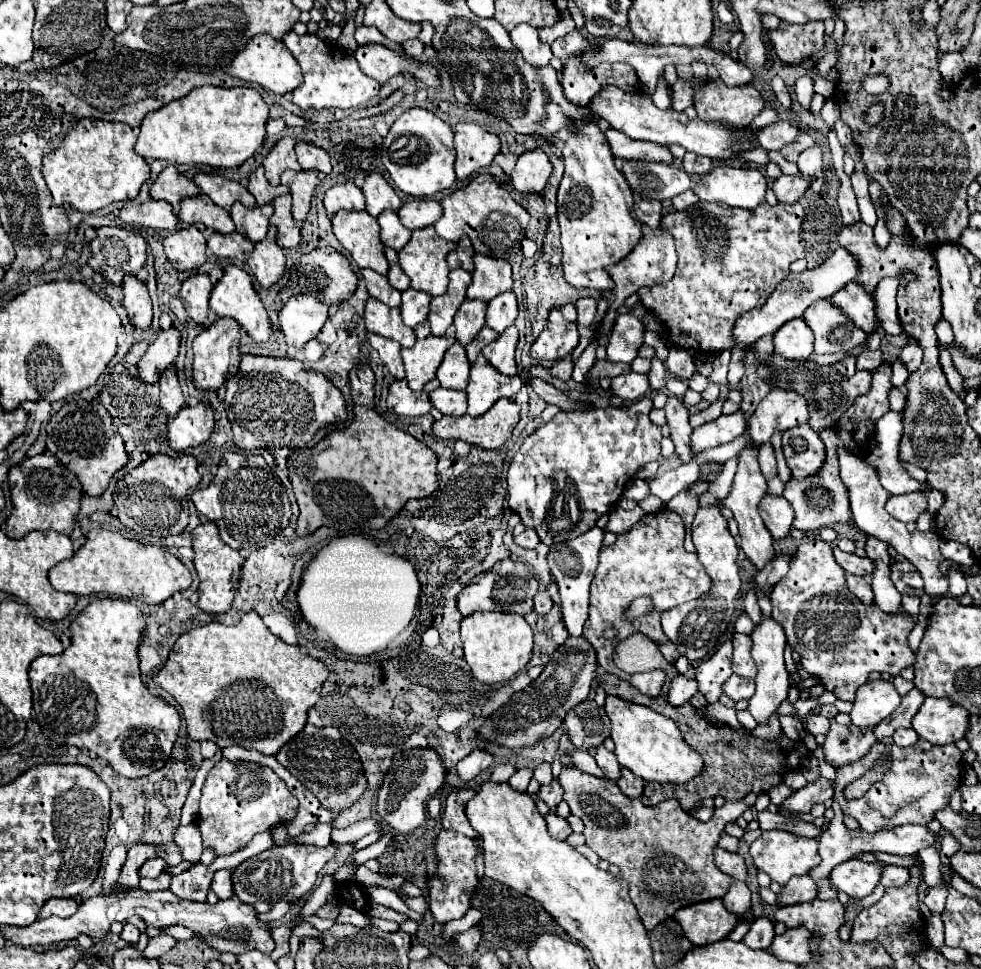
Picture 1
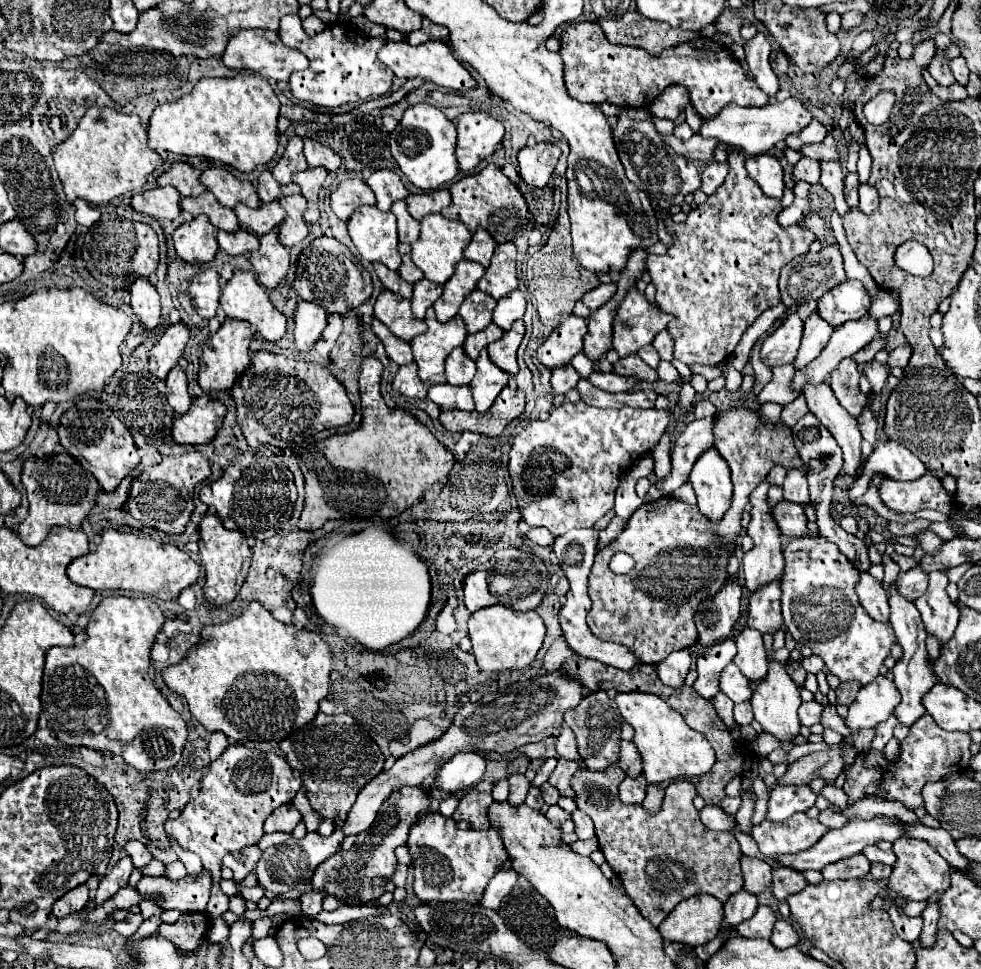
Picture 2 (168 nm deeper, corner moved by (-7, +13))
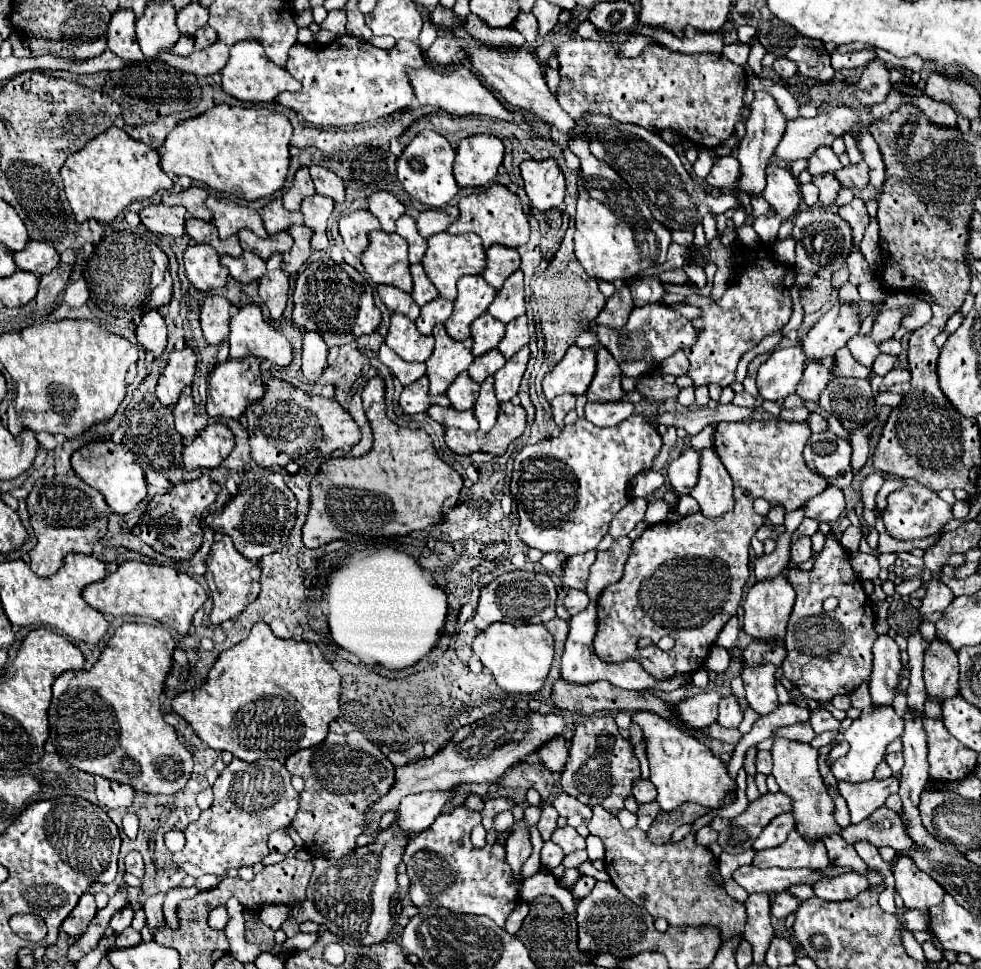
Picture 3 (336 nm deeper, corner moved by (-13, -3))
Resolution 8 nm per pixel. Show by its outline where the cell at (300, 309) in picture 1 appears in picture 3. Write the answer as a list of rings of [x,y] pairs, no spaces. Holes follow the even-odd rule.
[[[305,332],[303,336],[303,376],[315,382],[327,366],[327,344],[319,332]]]

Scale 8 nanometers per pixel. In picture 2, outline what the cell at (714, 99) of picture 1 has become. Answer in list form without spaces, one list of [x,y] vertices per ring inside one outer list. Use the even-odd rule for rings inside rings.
[[[571,22],[563,26],[559,42],[565,88],[569,96],[579,102],[609,102],[621,108],[643,108],[673,84],[687,88],[693,108],[705,120],[715,118],[729,102],[757,108],[769,102],[767,94],[761,92],[753,80],[747,80],[731,50],[711,38],[699,36],[677,44],[675,48],[667,48],[659,56],[651,56],[643,48],[609,44],[603,30],[595,22]]]

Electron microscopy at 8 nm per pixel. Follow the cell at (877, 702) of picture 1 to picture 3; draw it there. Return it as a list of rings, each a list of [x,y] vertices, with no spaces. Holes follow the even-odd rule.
[[[885,706],[885,708],[871,708],[869,712],[863,712],[857,720],[853,720],[853,724],[849,726],[849,730],[843,732],[845,740],[849,742],[849,752],[835,760],[831,766],[831,772],[837,780],[847,780],[847,782],[865,782],[873,778],[873,770],[875,766],[883,760],[885,756],[885,748],[891,740],[899,738],[903,732],[903,720],[897,716],[893,706]]]

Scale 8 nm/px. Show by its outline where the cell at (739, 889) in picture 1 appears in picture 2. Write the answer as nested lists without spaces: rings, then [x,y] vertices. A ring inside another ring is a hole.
[[[743,890],[737,892],[725,904],[725,914],[723,914],[723,920],[721,920],[719,934],[735,930],[737,924],[741,924],[743,920],[751,918],[755,914],[755,910],[757,910],[757,898],[747,894],[747,892],[743,892]]]

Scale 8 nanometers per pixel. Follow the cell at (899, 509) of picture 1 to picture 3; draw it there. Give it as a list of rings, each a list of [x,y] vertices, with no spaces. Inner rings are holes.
[[[909,482],[909,484],[905,484],[905,488],[901,488],[897,492],[891,492],[887,496],[887,508],[883,512],[885,528],[887,528],[887,532],[895,540],[927,538],[927,536],[935,534],[941,526],[945,526],[951,518],[953,518],[951,504],[947,504],[945,500],[941,500],[937,496],[937,492],[927,490],[925,486],[921,486],[917,482]]]

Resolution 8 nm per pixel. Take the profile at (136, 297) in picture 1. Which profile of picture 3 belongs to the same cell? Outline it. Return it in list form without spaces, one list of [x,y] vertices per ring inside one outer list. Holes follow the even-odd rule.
[[[157,310],[147,312],[141,318],[141,322],[135,328],[135,334],[137,334],[139,344],[145,350],[151,350],[155,354],[155,358],[159,358],[163,354],[163,350],[167,346],[167,326],[165,326],[163,316]]]

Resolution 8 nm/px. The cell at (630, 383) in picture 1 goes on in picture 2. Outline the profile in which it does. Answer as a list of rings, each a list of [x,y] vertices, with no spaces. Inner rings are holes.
[[[591,372],[591,376],[587,378],[595,388],[599,388],[599,390],[605,390],[605,392],[613,392],[613,394],[617,394],[617,392],[627,392],[627,390],[631,390],[633,386],[635,386],[635,382],[637,380],[627,380],[627,378],[623,378],[623,376],[619,376],[619,374],[613,374],[613,372]]]

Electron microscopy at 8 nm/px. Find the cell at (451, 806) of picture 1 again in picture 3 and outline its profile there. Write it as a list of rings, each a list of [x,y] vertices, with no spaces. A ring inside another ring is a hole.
[[[489,798],[485,800],[485,806],[481,810],[481,818],[483,818],[483,826],[487,830],[487,844],[495,842],[495,830],[493,830],[493,816],[503,812],[503,810],[511,810],[513,800],[511,798]]]

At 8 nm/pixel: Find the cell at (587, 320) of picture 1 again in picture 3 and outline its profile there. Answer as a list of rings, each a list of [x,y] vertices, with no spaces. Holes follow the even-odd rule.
[[[621,282],[621,284],[617,284],[615,294],[611,298],[607,298],[603,312],[599,312],[595,322],[611,326],[611,328],[621,328],[621,324],[627,322],[627,316],[631,310],[633,310],[633,298],[631,298],[629,286],[625,282]]]

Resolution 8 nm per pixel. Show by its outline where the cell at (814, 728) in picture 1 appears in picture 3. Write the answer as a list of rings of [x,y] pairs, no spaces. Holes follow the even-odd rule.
[[[801,722],[801,724],[793,724],[793,726],[787,726],[787,728],[777,728],[773,738],[789,738],[789,740],[799,740],[799,742],[811,742],[817,734],[815,730],[811,728],[809,722]]]

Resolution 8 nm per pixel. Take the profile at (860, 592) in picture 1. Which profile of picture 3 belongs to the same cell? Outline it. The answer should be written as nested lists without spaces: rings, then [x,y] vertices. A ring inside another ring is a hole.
[[[881,634],[873,646],[873,674],[869,682],[873,706],[893,702],[901,668],[903,666],[895,640],[889,634]]]

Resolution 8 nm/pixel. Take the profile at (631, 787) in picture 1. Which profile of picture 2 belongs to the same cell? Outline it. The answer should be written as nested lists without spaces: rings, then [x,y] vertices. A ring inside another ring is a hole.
[[[643,774],[639,778],[625,778],[619,786],[619,798],[623,800],[623,804],[641,804],[645,798],[645,788],[647,780]]]

